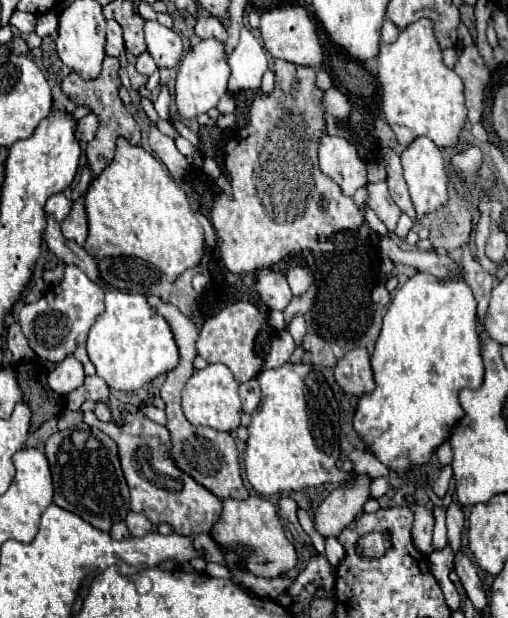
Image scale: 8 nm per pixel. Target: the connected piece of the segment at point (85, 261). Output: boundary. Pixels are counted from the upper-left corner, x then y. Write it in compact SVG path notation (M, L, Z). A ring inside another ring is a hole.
M48 217L48 229L44 231L44 241L48 243L48 249L66 265L74 265L78 267L82 273L86 273L94 283L98 283L100 287L106 287L106 283L100 279L100 271L98 271L98 263L74 241L68 241L62 231L60 225L56 221L52 221L52 217Z

